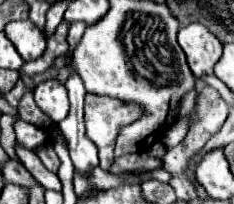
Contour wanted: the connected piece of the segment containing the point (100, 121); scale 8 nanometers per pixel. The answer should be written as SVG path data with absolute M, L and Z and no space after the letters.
M88 94L84 104L84 120L86 120L86 136L96 144L100 166L104 170L114 162L114 144L122 126L126 126L126 118L138 118L142 110L138 104L124 104L116 98Z

